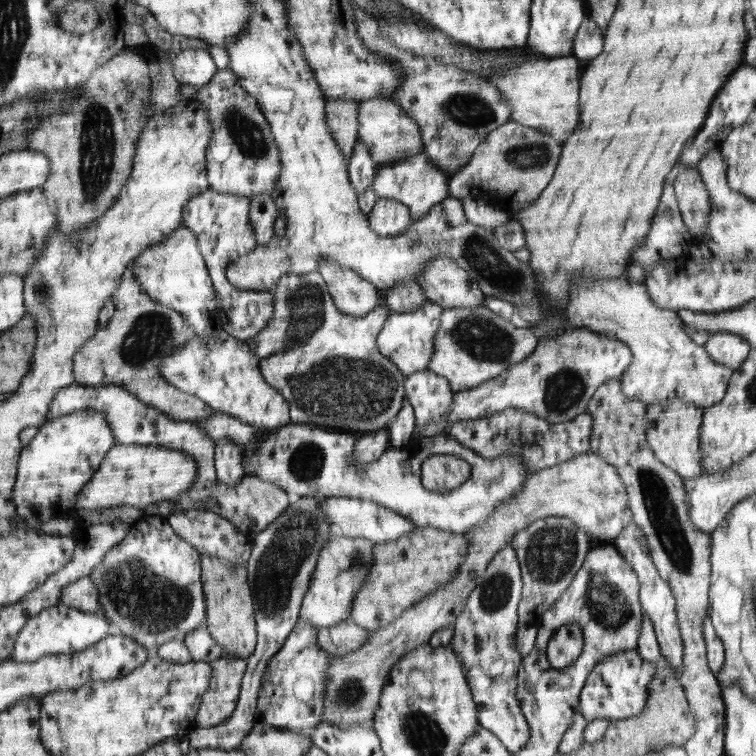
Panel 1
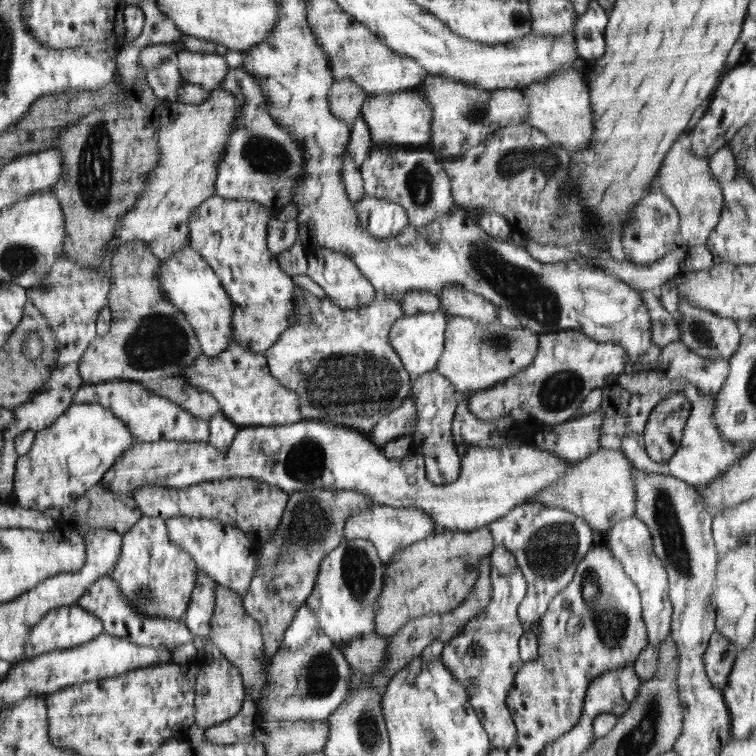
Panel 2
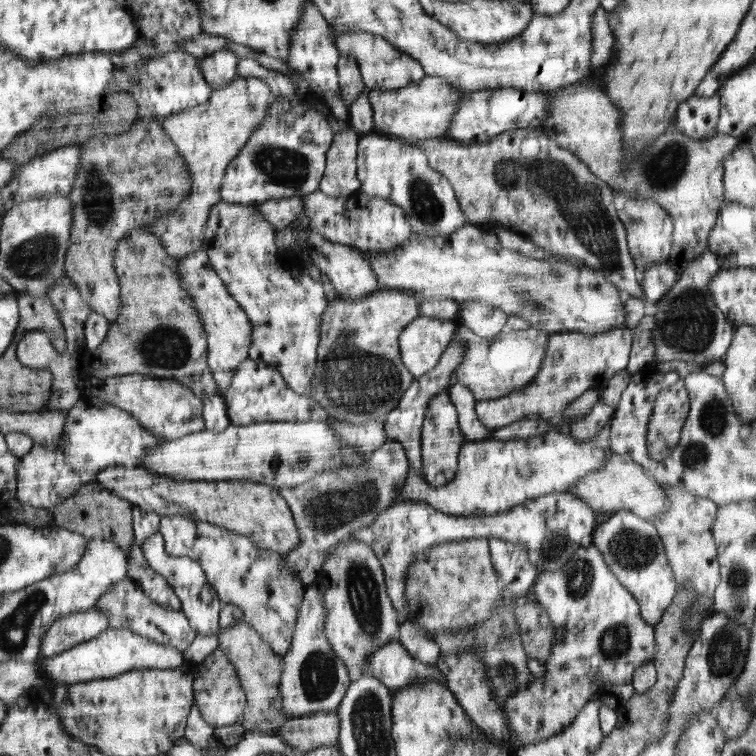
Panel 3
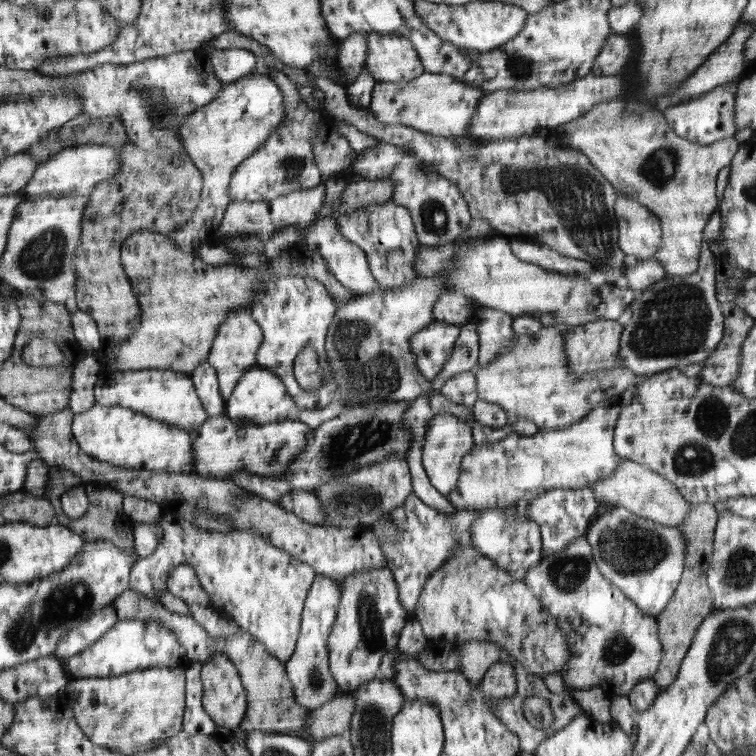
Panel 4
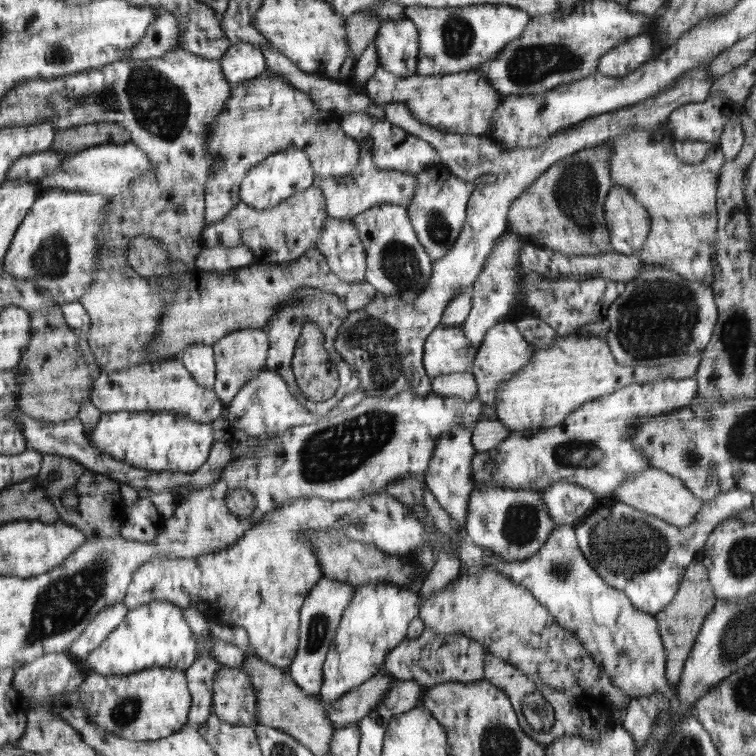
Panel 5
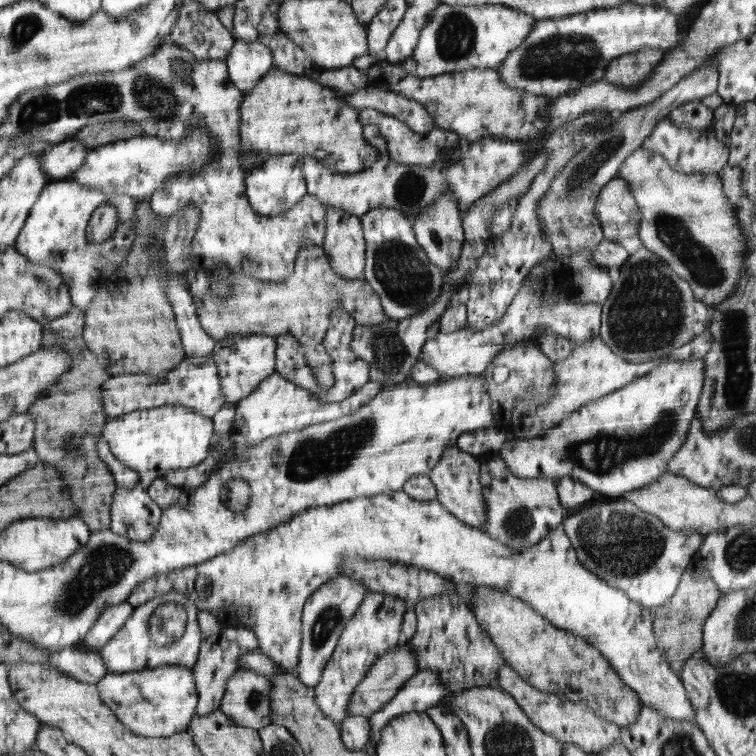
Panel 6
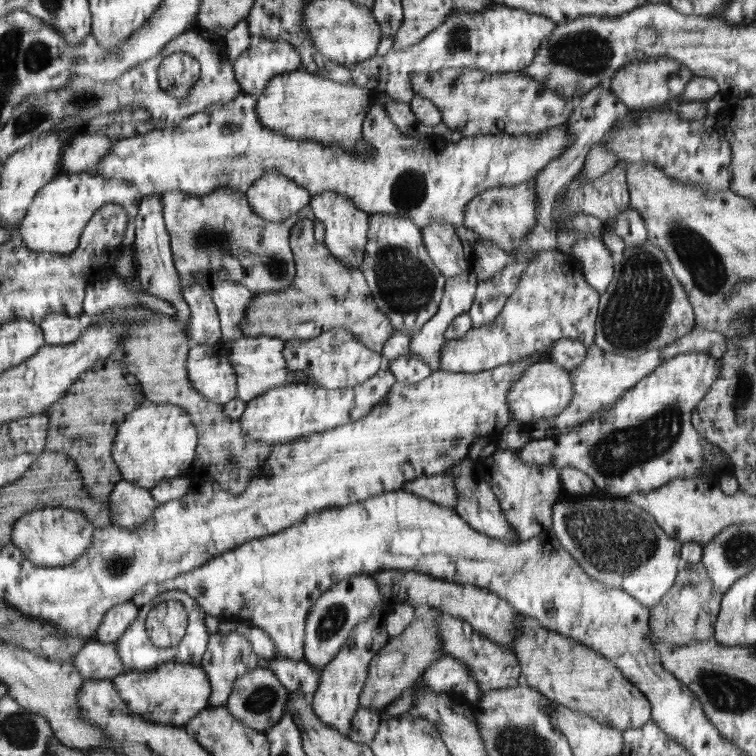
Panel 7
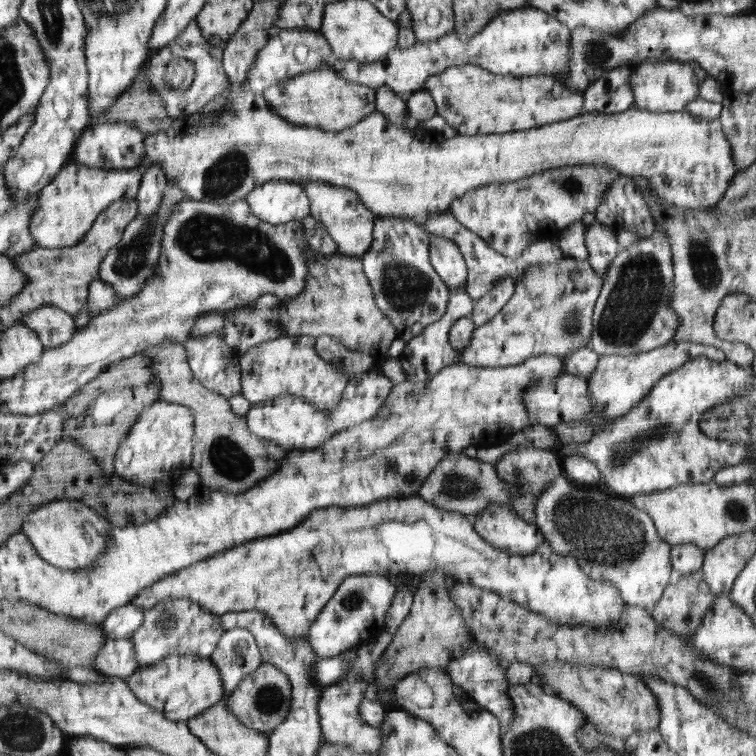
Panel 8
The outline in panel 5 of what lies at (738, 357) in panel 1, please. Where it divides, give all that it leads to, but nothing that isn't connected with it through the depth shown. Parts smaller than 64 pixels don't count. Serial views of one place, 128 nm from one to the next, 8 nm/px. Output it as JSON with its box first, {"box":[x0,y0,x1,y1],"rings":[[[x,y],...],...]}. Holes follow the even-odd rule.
{"box":[605,264,718,368],"rings":[[[643,264],[632,282],[621,285],[620,298],[605,312],[609,323],[606,341],[614,359],[632,368],[670,366],[682,358],[701,356],[718,320],[711,286],[686,281],[660,265]]]}

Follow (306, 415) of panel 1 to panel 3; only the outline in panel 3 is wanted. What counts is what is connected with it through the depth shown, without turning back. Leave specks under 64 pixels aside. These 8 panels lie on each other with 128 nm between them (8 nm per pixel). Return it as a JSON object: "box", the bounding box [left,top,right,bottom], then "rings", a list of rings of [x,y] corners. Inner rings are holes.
{"box":[310,289,422,422],"rings":[[[379,289],[360,301],[338,298],[327,306],[310,398],[319,402],[331,419],[356,422],[356,412],[382,418],[400,404],[415,378],[404,367],[399,334],[422,313],[419,298],[413,292]]]}

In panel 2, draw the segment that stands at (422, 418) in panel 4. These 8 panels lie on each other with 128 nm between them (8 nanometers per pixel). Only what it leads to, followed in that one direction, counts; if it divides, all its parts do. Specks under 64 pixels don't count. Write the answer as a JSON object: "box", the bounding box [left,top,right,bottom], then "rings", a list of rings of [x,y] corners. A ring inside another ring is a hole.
{"box":[366,396,417,449],"rings":[[[408,396],[400,408],[388,413],[388,416],[382,418],[366,436],[373,445],[380,449],[387,442],[394,441],[405,434],[410,434],[413,437],[417,416],[416,403],[411,396]]]}

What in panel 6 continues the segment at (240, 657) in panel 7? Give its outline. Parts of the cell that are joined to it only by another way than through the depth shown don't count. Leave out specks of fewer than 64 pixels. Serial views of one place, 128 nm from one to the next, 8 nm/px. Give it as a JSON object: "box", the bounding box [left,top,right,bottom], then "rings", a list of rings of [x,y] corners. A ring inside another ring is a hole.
{"box":[192,626,259,716],"rings":[[[223,626],[220,632],[203,637],[202,648],[199,649],[199,660],[192,668],[195,671],[195,681],[199,691],[198,714],[200,716],[219,711],[228,679],[241,668],[239,658],[245,652],[245,649],[237,642],[256,642],[256,646],[252,650],[258,650],[259,648],[259,642],[251,628]]]}

